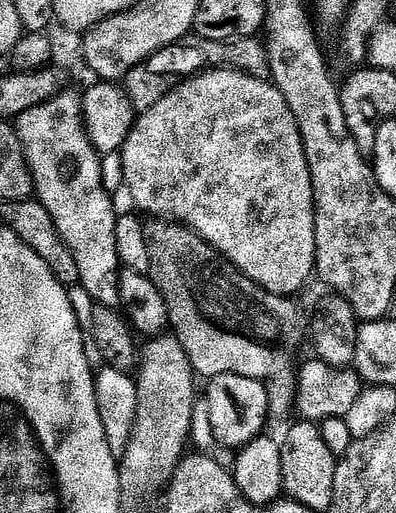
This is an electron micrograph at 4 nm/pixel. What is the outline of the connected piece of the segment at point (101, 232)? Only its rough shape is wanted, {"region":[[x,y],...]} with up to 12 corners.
{"region":[[95,181],[41,188],[93,303],[120,309],[117,218]]}

